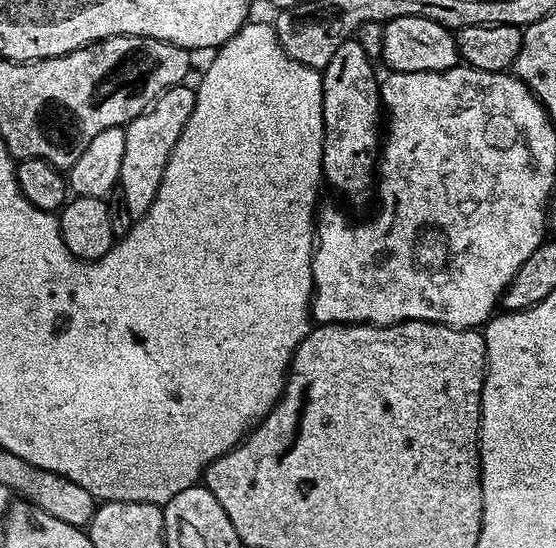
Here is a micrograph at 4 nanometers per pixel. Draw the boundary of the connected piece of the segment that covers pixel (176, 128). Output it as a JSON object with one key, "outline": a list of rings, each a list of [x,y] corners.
{"outline":[[[189,83],[164,89],[149,108],[124,126],[127,143],[123,146],[119,194],[121,193],[120,200],[134,219],[142,217],[151,207],[159,191],[163,171],[171,159],[171,151],[175,143],[179,143],[179,135],[183,135],[183,127],[187,127],[187,119],[191,119],[191,111],[195,111],[196,98],[194,86]]]}

